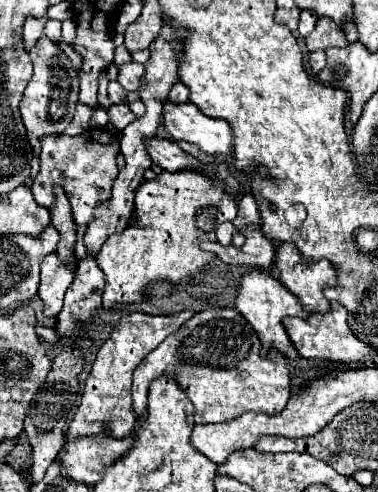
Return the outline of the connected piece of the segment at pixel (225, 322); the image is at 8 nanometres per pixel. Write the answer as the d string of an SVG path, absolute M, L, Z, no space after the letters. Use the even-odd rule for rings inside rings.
M210 309L196 313L190 321L186 321L178 331L168 335L148 357L138 365L134 371L134 383L132 383L132 401L134 411L138 417L146 415L146 395L148 385L152 379L174 373L180 387L186 391L188 399L194 405L194 421L196 423L224 423L230 419L236 419L244 411L264 411L264 413L280 413L288 399L290 399L290 369L288 359L280 355L280 363L276 363L270 357L260 355L260 339L252 325L240 315L236 309Z

